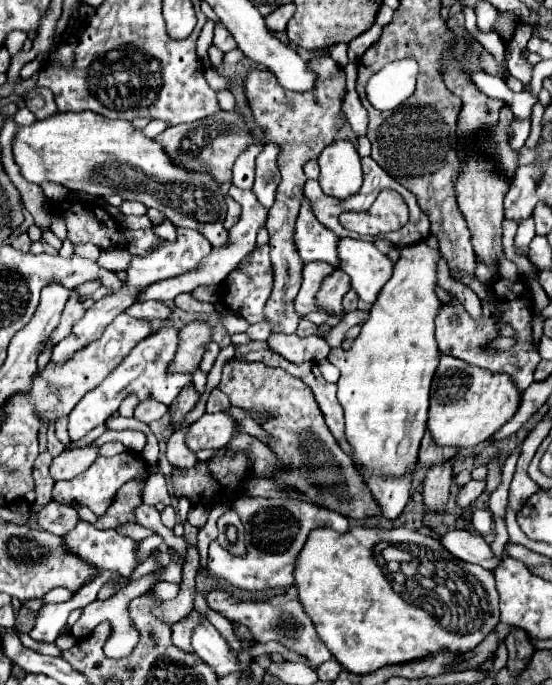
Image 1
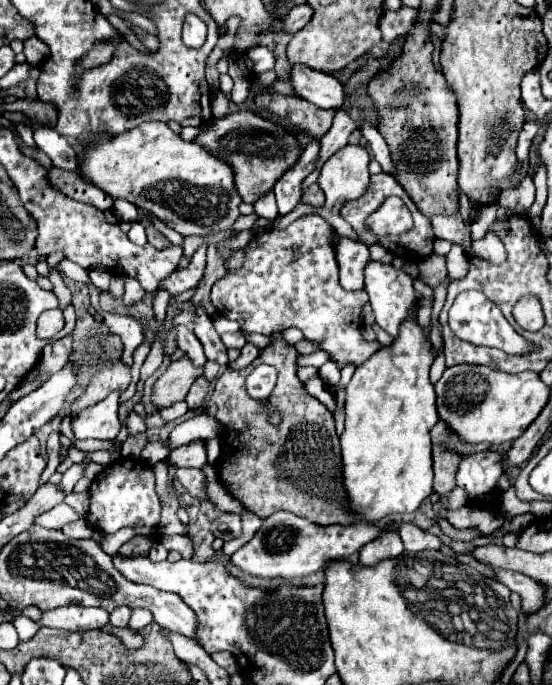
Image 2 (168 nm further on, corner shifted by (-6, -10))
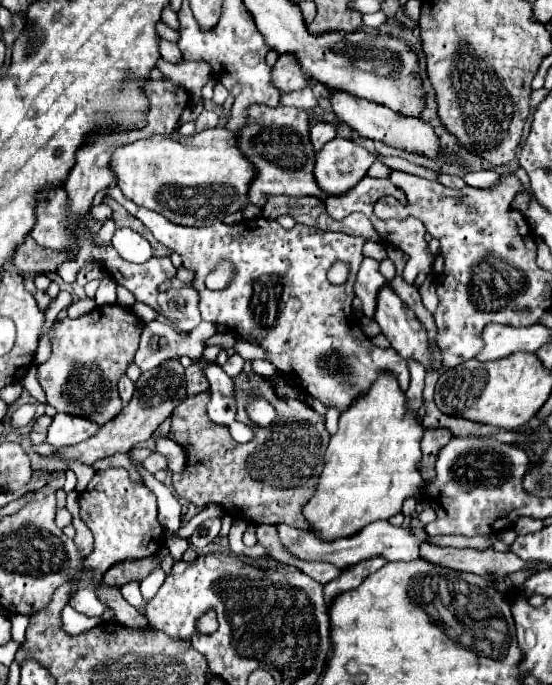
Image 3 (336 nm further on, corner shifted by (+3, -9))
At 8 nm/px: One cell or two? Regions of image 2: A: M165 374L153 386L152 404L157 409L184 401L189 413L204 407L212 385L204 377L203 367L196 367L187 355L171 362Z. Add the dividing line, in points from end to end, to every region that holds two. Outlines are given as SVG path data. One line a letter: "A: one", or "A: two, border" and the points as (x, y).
A: two, border (203, 375), (190, 386), (184, 400)

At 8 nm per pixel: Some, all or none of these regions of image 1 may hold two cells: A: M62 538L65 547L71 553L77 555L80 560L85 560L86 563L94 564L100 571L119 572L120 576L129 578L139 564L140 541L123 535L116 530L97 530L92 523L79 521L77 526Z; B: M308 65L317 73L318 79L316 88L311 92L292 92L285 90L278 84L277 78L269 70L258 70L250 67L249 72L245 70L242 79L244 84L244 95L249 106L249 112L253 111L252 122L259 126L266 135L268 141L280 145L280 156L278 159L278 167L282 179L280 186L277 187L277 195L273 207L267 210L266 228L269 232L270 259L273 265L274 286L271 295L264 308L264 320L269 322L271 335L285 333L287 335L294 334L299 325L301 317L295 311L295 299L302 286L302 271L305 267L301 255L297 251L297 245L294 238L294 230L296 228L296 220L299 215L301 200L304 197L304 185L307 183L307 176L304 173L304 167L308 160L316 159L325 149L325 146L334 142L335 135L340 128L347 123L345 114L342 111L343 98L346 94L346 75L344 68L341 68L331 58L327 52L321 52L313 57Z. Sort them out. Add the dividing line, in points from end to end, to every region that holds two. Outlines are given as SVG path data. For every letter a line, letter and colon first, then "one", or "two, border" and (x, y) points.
A: one
B: one

